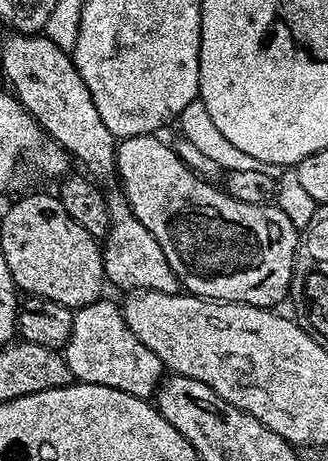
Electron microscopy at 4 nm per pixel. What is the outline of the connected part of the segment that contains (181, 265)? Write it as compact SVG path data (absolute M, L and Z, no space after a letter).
M152 134L137 135L121 140L116 147L116 179L122 182L120 190L126 197L126 204L130 206L132 213L140 221L140 225L144 225L144 229L148 229L148 233L152 233L152 237L156 237L156 245L160 245L160 249L164 249L164 257L168 257L168 265L172 265L172 273L176 273L179 284L189 294L199 295L202 299L217 299L220 303L247 303L263 309L277 308L279 306L277 303L281 299L285 300L290 293L290 282L294 272L294 258L298 248L300 228L294 225L289 220L288 215L282 212L273 202L252 205L244 201L236 201L236 197L232 197L221 186L213 187L210 184L213 182L207 181L201 175L194 174L189 165L179 159L178 152L173 146L169 147L168 144L161 143L158 138L157 134Z

